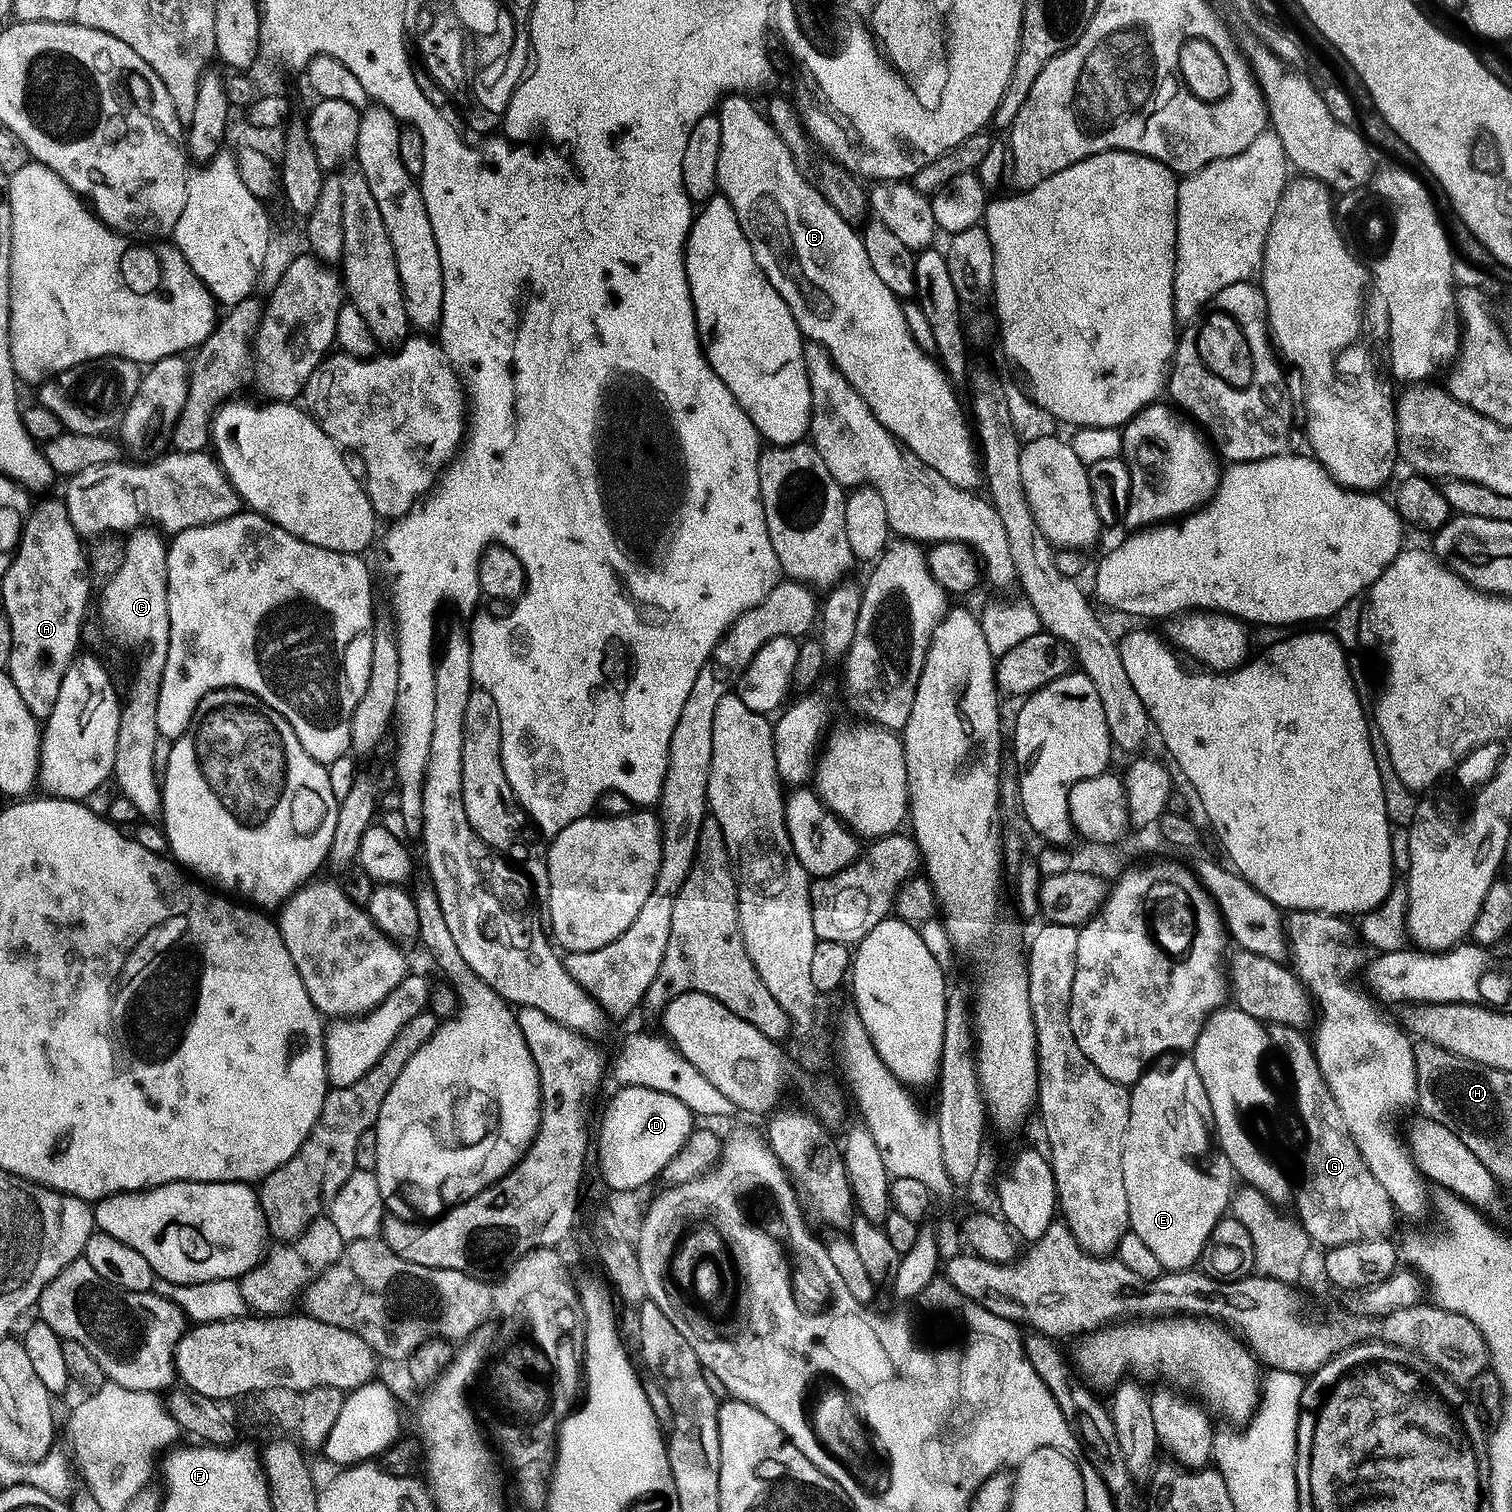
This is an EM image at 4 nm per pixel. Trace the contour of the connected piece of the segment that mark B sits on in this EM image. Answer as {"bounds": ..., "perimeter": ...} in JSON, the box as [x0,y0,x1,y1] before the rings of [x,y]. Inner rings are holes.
{"bounds":[716,94,982,490],"perimeter":[[[729,94],[723,97],[718,105],[718,115],[722,126],[722,146],[718,150],[716,186],[719,195],[724,196],[730,202],[730,206],[734,206],[734,214],[738,214],[738,226],[742,226],[742,234],[746,234],[746,238],[750,242],[750,250],[754,250],[754,258],[758,262],[758,266],[762,266],[762,270],[768,281],[774,286],[774,290],[778,290],[778,294],[782,294],[786,306],[790,306],[801,333],[809,341],[821,343],[830,352],[830,357],[834,358],[838,370],[842,370],[842,374],[848,379],[850,386],[854,386],[854,390],[858,390],[858,394],[862,394],[866,406],[870,406],[870,410],[874,410],[874,418],[878,418],[878,422],[882,422],[882,426],[886,426],[886,430],[891,436],[895,436],[901,445],[919,460],[926,462],[926,466],[934,466],[934,470],[938,470],[938,474],[942,474],[942,478],[946,478],[946,482],[965,490],[979,489],[979,484],[980,487],[982,484],[982,468],[978,463],[978,448],[974,443],[974,432],[970,427],[965,405],[964,408],[960,405],[960,400],[956,397],[957,389],[948,379],[948,373],[929,353],[923,352],[914,342],[914,338],[906,326],[901,301],[878,279],[878,274],[874,274],[874,270],[870,266],[870,258],[866,258],[863,235],[847,220],[844,220],[842,214],[838,214],[838,210],[834,210],[834,206],[830,206],[830,202],[826,202],[826,198],[822,198],[822,194],[818,194],[818,190],[814,190],[814,186],[810,186],[810,182],[806,182],[806,178],[802,178],[790,150],[786,150],[786,142],[782,142],[780,135],[773,130],[767,115],[761,109],[759,112],[748,100],[751,99],[744,94]]]}

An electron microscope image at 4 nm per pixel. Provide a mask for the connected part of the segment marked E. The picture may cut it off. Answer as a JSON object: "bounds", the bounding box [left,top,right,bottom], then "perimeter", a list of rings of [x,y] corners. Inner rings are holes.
{"bounds":[1122,1054,1230,1272],"perimeter":[[[1180,1054],[1175,1057],[1173,1064],[1161,1063],[1142,1073],[1131,1085],[1128,1097],[1130,1098],[1130,1122],[1126,1126],[1126,1134],[1122,1142],[1122,1183],[1126,1186],[1126,1202],[1128,1203],[1128,1222],[1130,1230],[1146,1242],[1146,1246],[1157,1256],[1161,1269],[1164,1272],[1186,1272],[1193,1267],[1196,1259],[1205,1255],[1208,1247],[1208,1239],[1214,1230],[1214,1226],[1229,1211],[1230,1188],[1224,1185],[1224,1180],[1214,1173],[1208,1172],[1208,1147],[1213,1147],[1214,1140],[1210,1135],[1210,1124],[1206,1119],[1205,1109],[1208,1107],[1206,1098],[1206,1086],[1202,1086],[1202,1077],[1198,1074],[1198,1066],[1187,1055]]]}

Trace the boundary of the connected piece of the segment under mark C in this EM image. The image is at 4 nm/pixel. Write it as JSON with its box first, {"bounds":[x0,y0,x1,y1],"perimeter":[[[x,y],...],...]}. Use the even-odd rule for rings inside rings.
{"bounds":[100,527,170,822],"perimeter":[[[155,527],[132,529],[124,541],[122,564],[103,585],[104,593],[100,596],[100,620],[109,638],[118,647],[136,655],[136,669],[132,672],[128,693],[122,696],[111,779],[120,787],[117,788],[119,795],[130,798],[130,806],[134,806],[136,816],[144,822],[156,822],[162,816],[158,760],[156,764],[156,740],[159,741],[161,735],[156,706],[170,638],[167,561],[168,544]]]}

